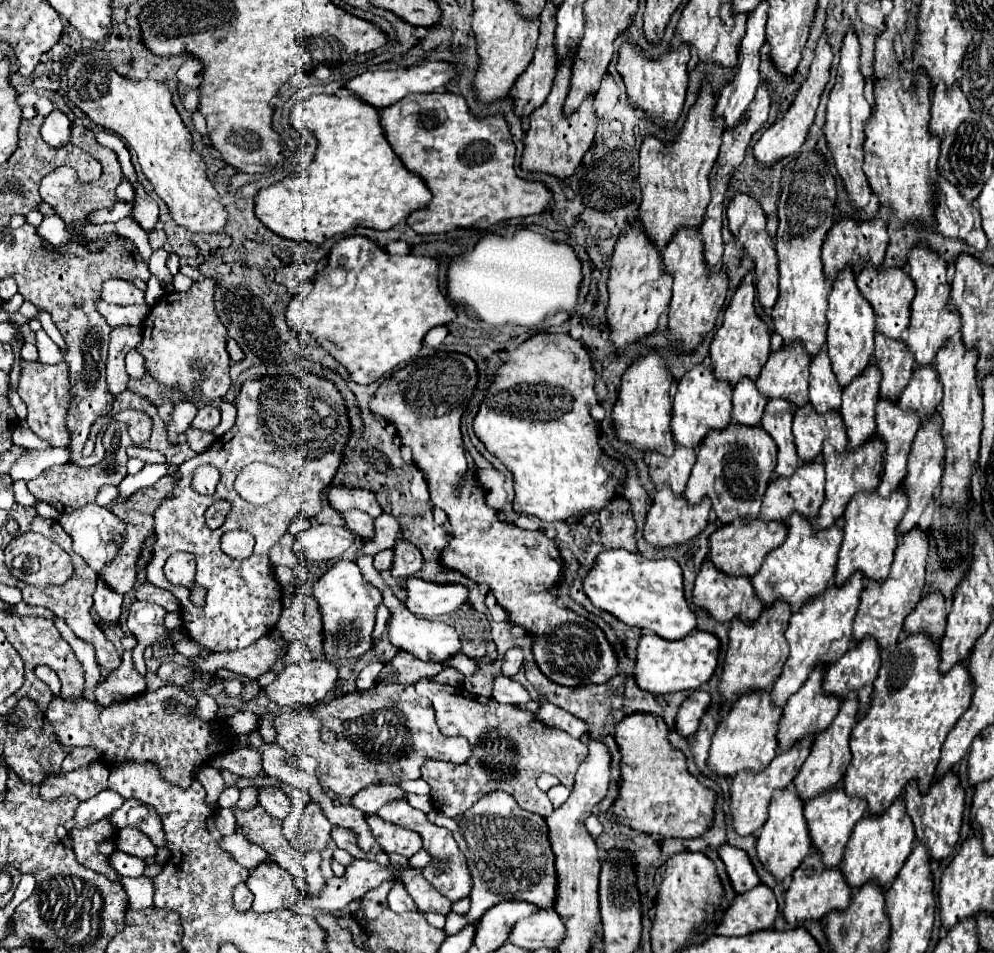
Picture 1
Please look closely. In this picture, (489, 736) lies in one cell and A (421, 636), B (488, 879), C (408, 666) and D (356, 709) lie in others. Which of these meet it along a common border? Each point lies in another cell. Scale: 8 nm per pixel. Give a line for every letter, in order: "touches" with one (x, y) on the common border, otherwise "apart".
A: apart
B: touches (483, 797)
C: touches (422, 680)
D: touches (441, 732)

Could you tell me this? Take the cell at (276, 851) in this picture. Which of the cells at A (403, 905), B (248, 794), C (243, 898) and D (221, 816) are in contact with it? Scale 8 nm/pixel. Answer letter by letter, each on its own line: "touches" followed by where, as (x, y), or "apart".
A: apart
B: touches (245, 809)
C: apart
D: touches (235, 819)

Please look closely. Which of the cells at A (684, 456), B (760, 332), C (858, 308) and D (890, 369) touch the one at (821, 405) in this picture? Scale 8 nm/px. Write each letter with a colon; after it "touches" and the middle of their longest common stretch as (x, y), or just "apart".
A: apart
B: apart
C: touches (833, 370)
D: apart

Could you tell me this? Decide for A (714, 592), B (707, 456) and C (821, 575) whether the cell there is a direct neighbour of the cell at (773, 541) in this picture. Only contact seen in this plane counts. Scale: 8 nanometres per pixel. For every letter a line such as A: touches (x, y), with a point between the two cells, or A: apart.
A: touches (724, 572)
B: touches (741, 520)
C: touches (772, 550)

